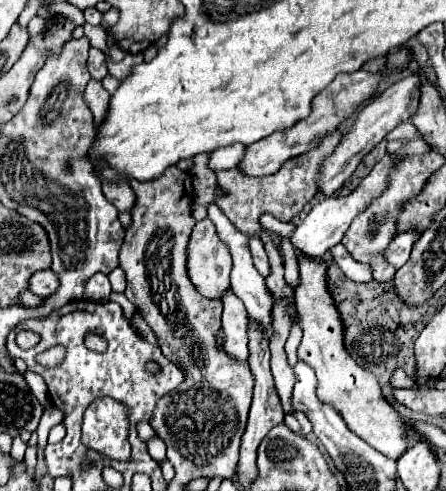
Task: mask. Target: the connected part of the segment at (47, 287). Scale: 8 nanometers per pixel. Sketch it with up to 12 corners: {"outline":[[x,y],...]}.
{"outline":[[51,269],[31,275],[29,291],[47,297],[59,281]]}

